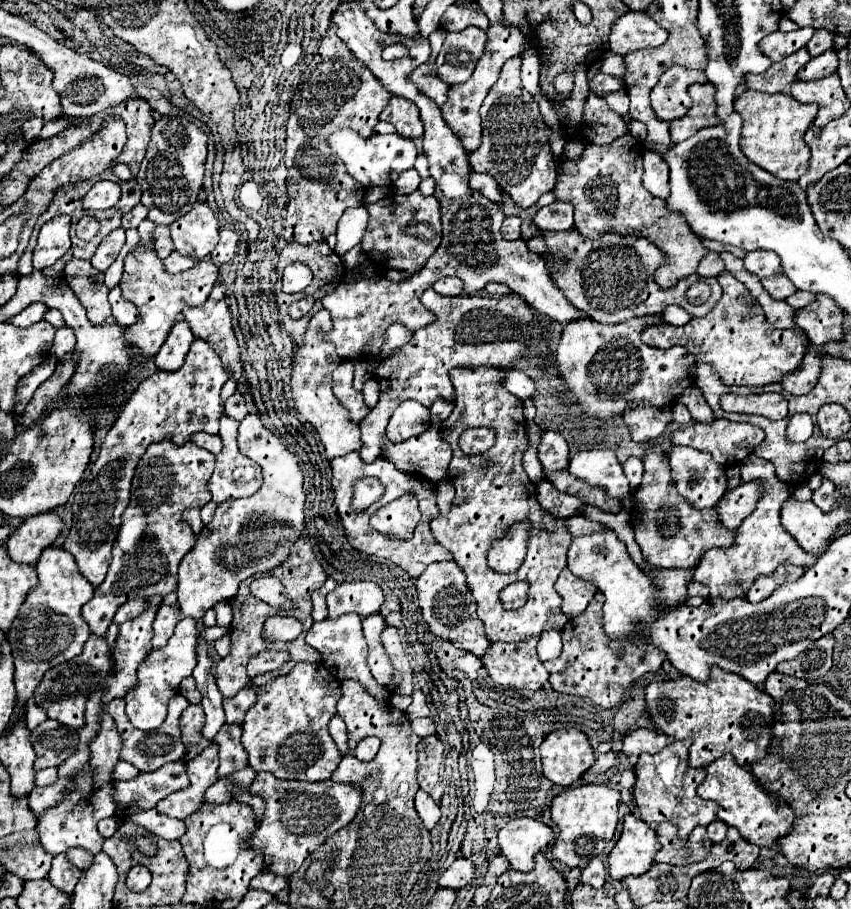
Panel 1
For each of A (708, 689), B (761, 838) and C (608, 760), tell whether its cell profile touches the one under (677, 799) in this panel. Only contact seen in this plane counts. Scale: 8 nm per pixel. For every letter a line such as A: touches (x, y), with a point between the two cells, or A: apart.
A: touches (688, 752)
B: touches (706, 799)
C: apart

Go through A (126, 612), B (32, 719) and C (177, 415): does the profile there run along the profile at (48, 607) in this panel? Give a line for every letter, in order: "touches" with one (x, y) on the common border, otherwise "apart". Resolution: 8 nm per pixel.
A: apart
B: touches (26, 708)
C: touches (78, 568)

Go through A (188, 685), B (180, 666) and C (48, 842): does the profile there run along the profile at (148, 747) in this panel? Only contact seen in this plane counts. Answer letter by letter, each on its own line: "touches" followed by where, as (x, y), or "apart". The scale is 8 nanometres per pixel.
A: touches (184, 697)
B: touches (157, 727)
C: touches (116, 731)

